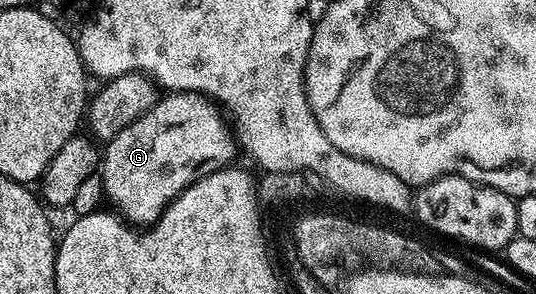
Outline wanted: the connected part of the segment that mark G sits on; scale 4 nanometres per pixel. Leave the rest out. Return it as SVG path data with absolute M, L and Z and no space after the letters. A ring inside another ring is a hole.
M196 92L166 93L158 97L156 104L143 112L143 116L127 124L123 132L104 143L103 153L99 158L99 173L108 205L113 205L114 207L110 207L126 223L137 228L148 228L159 221L162 212L185 191L186 186L200 178L206 178L216 170L226 169L237 150L239 154L239 142L218 103Z

